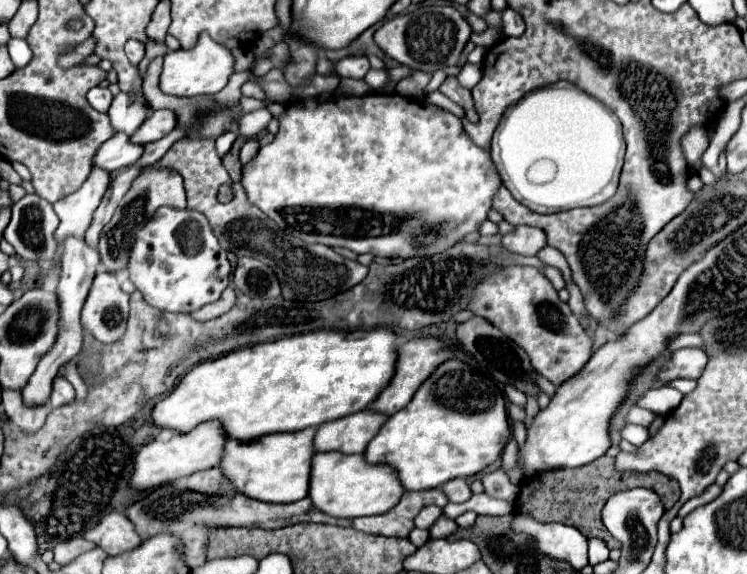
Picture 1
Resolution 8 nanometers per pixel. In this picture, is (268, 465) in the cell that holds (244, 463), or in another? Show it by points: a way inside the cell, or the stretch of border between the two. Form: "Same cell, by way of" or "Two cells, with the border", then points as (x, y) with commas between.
Same cell, by way of (256, 461)

